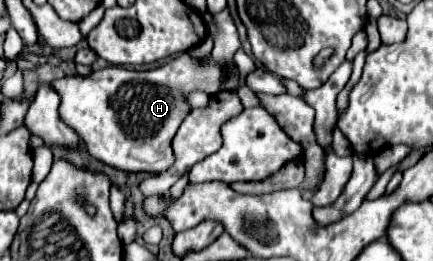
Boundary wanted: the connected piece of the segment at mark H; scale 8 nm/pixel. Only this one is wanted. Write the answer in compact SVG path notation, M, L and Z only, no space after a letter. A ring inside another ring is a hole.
M180 54L172 62L154 70L126 70L106 66L92 70L90 76L58 78L50 86L60 96L60 120L76 130L88 154L106 166L124 172L164 172L174 162L172 138L180 122L190 114L188 94L218 94L224 84L224 68L212 56L208 62L196 62Z

